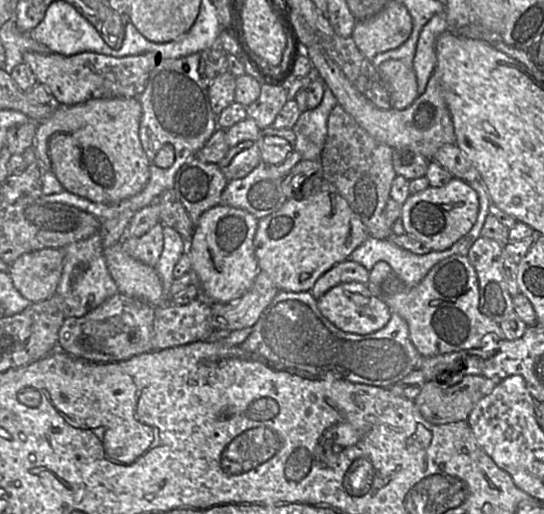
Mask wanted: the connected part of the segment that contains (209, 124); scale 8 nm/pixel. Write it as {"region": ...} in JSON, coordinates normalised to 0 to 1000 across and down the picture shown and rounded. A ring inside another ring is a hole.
{"region":[[[355,103],[325,115],[296,115],[278,138],[267,175],[252,191],[261,206],[256,267],[276,321],[274,352],[259,374],[215,397],[197,399],[171,393],[123,370],[79,379],[77,385],[88,393],[136,401],[173,418],[188,432],[224,412],[244,412],[243,424],[252,411],[276,399],[301,372],[320,368],[327,331],[358,307],[362,294],[377,282],[401,249],[399,226],[388,212],[382,169],[373,161],[364,138],[368,113],[369,103]],[[307,280],[320,286],[320,315],[309,327],[294,327],[285,321],[285,305]]]}

